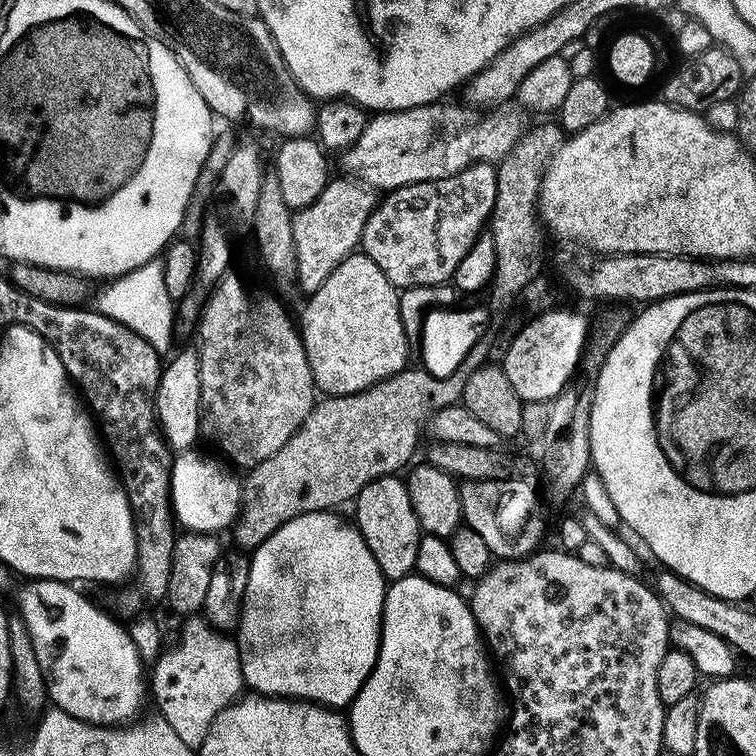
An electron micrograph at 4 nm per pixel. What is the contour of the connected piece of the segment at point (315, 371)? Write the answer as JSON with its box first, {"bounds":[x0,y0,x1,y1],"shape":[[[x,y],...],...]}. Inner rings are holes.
{"bounds":[298,256,410,397],"shape":[[[347,256],[330,274],[330,278],[326,278],[326,282],[322,282],[322,286],[318,286],[318,290],[311,293],[307,300],[308,305],[305,306],[300,320],[298,316],[298,331],[300,340],[304,343],[306,358],[310,362],[312,376],[316,379],[317,389],[325,397],[349,396],[361,392],[387,376],[398,374],[409,367],[410,338],[402,326],[398,290],[368,256]]]}

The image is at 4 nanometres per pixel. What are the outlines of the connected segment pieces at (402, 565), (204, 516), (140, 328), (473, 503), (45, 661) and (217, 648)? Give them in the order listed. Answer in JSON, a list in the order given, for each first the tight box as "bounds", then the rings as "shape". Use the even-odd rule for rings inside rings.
[{"bounds":[354,474,422,582],"shape":[[[393,474],[374,478],[374,482],[366,482],[366,486],[362,486],[355,498],[354,507],[355,526],[362,534],[370,554],[374,554],[385,581],[391,582],[413,575],[422,531],[405,481],[399,475]]]},{"bounds":[172,450,240,533],"shape":[[[184,450],[172,462],[172,515],[181,529],[189,532],[223,533],[235,525],[240,515],[239,479],[235,480],[216,460],[199,456],[196,450]]]},{"bounds":[95,259,174,353],"shape":[[[152,259],[124,276],[115,277],[101,288],[104,289],[96,296],[95,311],[146,338],[146,342],[150,342],[156,352],[167,353],[170,320],[174,318],[174,297],[166,290],[163,259]]]},{"bounds":[460,478,544,559],"shape":[[[521,478],[467,481],[460,489],[465,525],[484,538],[490,553],[497,559],[520,559],[531,555],[544,532],[544,516],[533,488]]]},{"bounds":[15,579,146,726],"shape":[[[29,579],[21,586],[15,607],[25,620],[34,654],[38,654],[44,681],[48,683],[47,699],[66,714],[88,724],[120,726],[131,721],[144,704],[146,680],[140,675],[144,668],[146,672],[146,664],[141,660],[140,649],[133,642],[127,627],[123,623],[120,625],[114,617],[107,616],[98,605],[91,604],[76,588],[79,587],[62,580]]]},{"bounds":[150,614,244,750],"shape":[[[192,614],[180,628],[180,637],[173,648],[165,647],[163,652],[153,663],[154,670],[150,672],[150,694],[158,706],[159,715],[167,722],[174,734],[181,738],[186,746],[198,750],[206,740],[213,718],[221,712],[226,705],[233,703],[244,688],[244,675],[241,672],[240,645],[232,640],[227,631],[216,628],[203,614]]]}]

